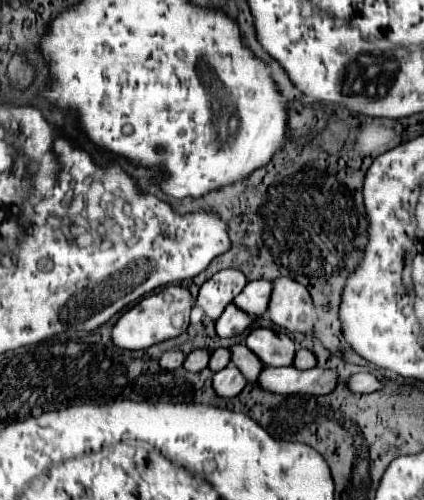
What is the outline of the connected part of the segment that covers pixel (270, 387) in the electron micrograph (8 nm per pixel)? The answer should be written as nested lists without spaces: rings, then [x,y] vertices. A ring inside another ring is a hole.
[[[263,367],[257,385],[271,393],[309,393],[309,395],[325,395],[337,385],[337,373],[329,369],[307,369],[299,371],[289,367]]]

